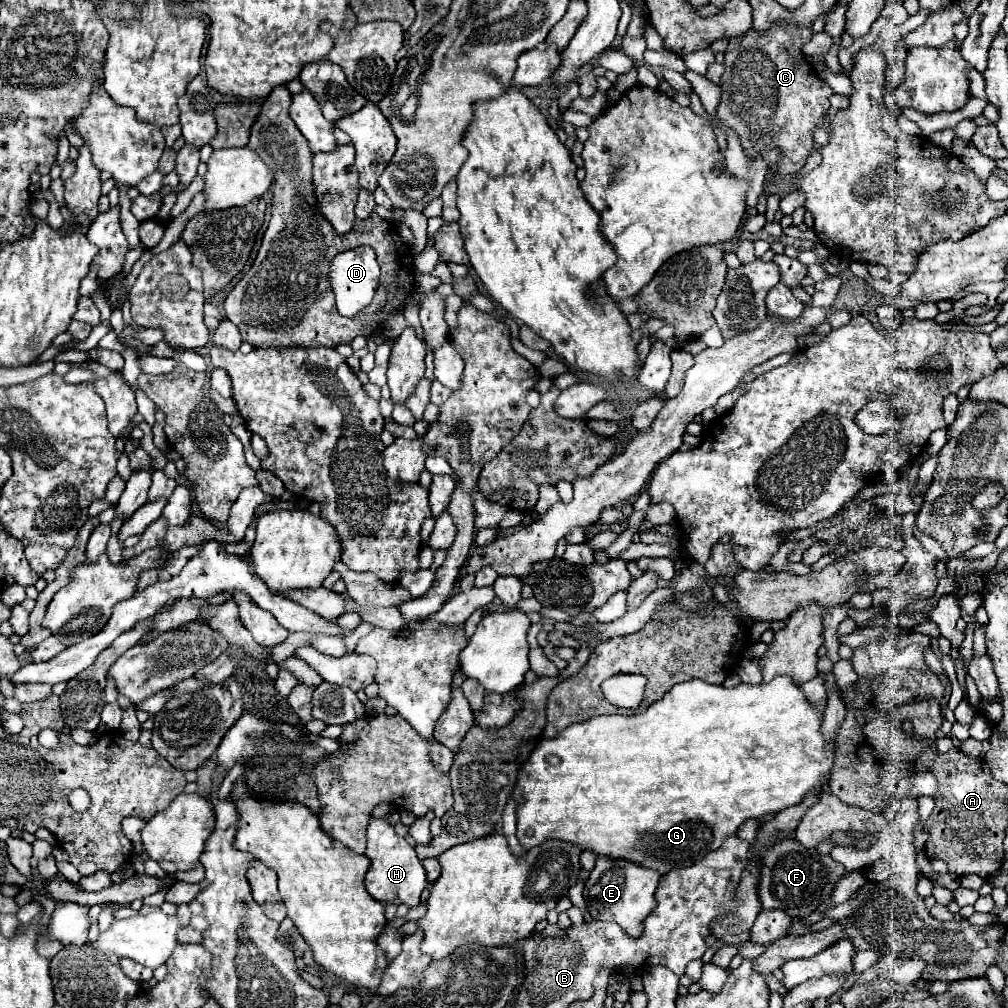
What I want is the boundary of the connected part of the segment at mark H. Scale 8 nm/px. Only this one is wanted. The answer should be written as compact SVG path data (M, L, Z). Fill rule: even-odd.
M370 818L366 840L366 856L370 858L370 868L366 872L366 890L370 896L380 902L416 906L420 902L422 890L426 888L426 872L422 862L416 858L414 848L406 842L406 838L394 832L394 826L386 818Z

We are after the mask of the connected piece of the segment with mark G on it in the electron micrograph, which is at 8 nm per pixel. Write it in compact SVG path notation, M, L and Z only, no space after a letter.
M778 676L772 682L760 684L738 684L734 688L724 688L716 684L708 684L704 680L690 680L676 684L666 696L642 714L634 716L594 716L582 724L574 724L560 732L554 740L540 740L534 748L526 764L518 772L516 782L516 802L518 802L518 830L516 836L524 848L532 848L542 844L548 838L558 838L576 844L582 850L592 850L596 856L610 856L610 858L624 858L646 868L654 868L660 874L670 870L684 868L690 864L700 862L712 850L718 850L726 836L734 836L740 824L750 818L760 818L764 814L778 814L784 808L800 804L810 792L822 792L828 786L828 778L834 768L834 748L822 736L822 712L808 702L806 694L800 690L798 684L790 676Z

